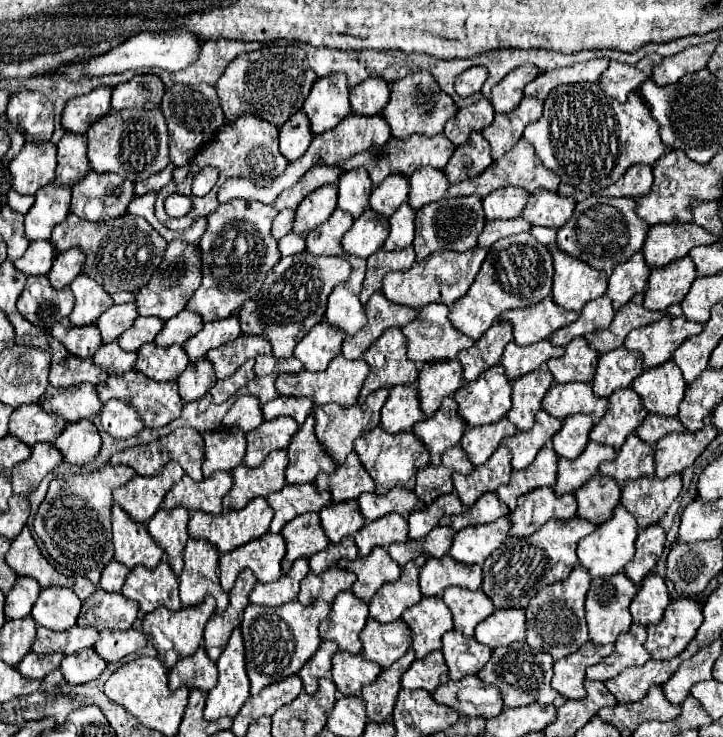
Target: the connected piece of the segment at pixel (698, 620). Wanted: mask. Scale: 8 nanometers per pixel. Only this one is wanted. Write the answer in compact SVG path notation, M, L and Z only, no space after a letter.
M676 599L664 611L664 619L658 625L648 625L646 649L652 659L672 659L680 655L694 639L702 625L702 605L692 599Z

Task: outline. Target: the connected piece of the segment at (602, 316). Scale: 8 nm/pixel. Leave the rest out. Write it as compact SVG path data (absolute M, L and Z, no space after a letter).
M602 295L602 297L596 297L592 301L588 301L578 317L578 321L574 321L572 325L568 327L562 327L558 329L550 341L554 345L560 345L560 347L566 347L574 337L582 337L586 333L592 333L592 331L598 331L598 329L606 329L606 325L612 323L614 315L612 315L612 303L610 303L610 297L608 295Z

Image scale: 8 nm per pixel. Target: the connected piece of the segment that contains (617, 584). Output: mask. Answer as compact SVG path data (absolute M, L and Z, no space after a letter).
M616 573L614 577L598 577L592 579L588 597L586 597L586 621L588 621L588 631L590 631L590 641L592 643L614 643L616 637L624 631L630 629L632 617L628 611L630 601L634 599L638 587L624 575Z

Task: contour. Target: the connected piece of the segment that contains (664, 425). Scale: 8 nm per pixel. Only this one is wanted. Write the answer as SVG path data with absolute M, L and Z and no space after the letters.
M648 415L642 425L636 429L636 435L646 441L648 445L656 445L656 441L668 433L682 433L686 427L676 417L662 417L662 415Z

